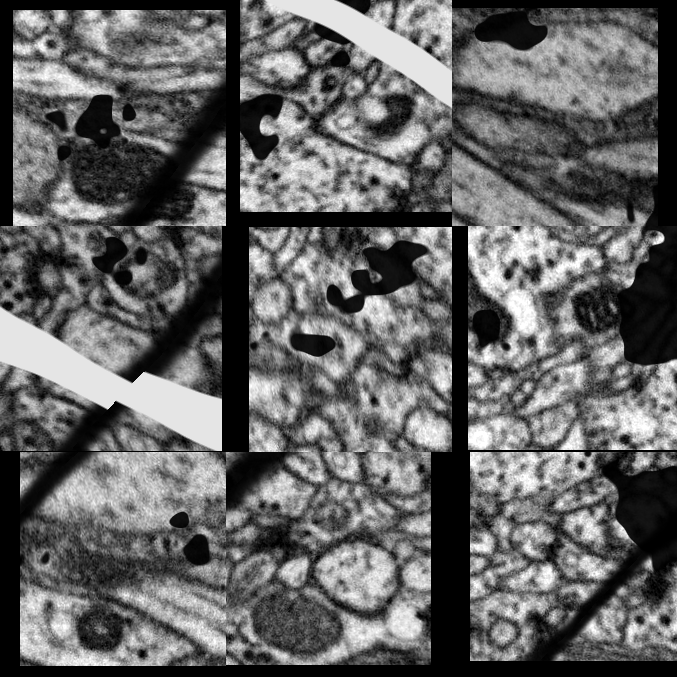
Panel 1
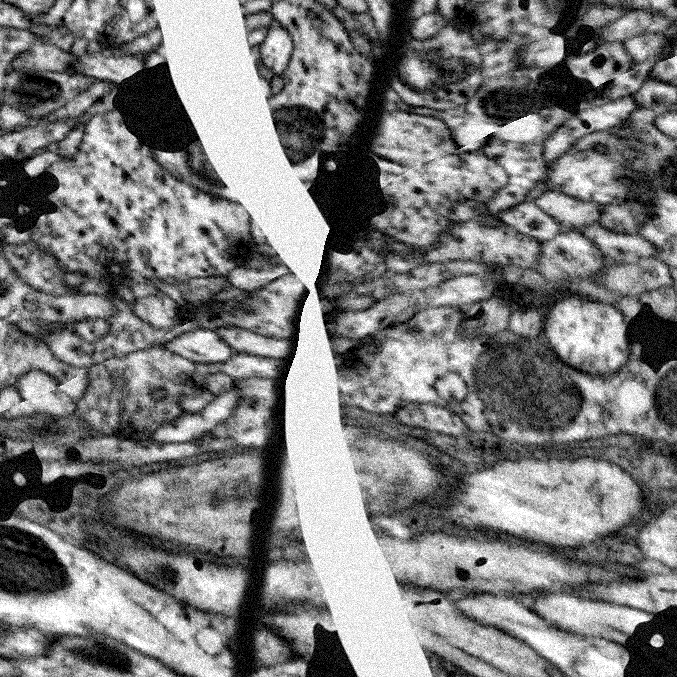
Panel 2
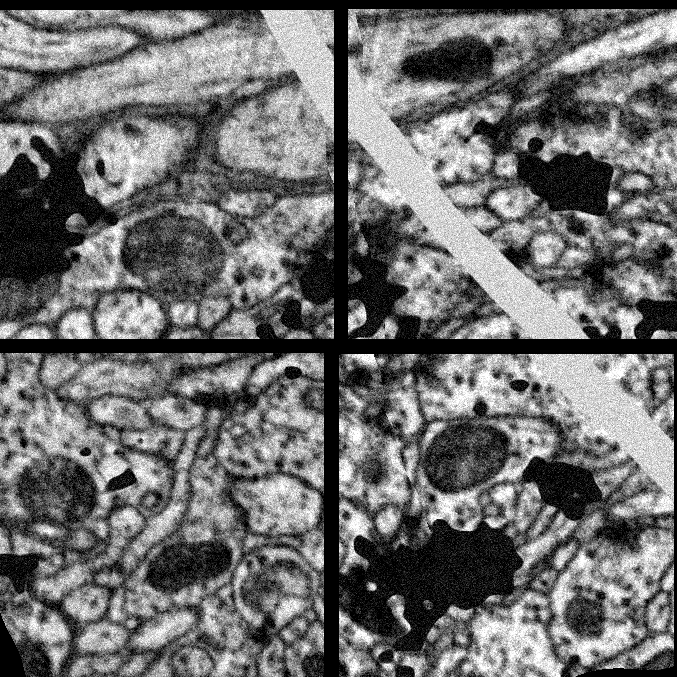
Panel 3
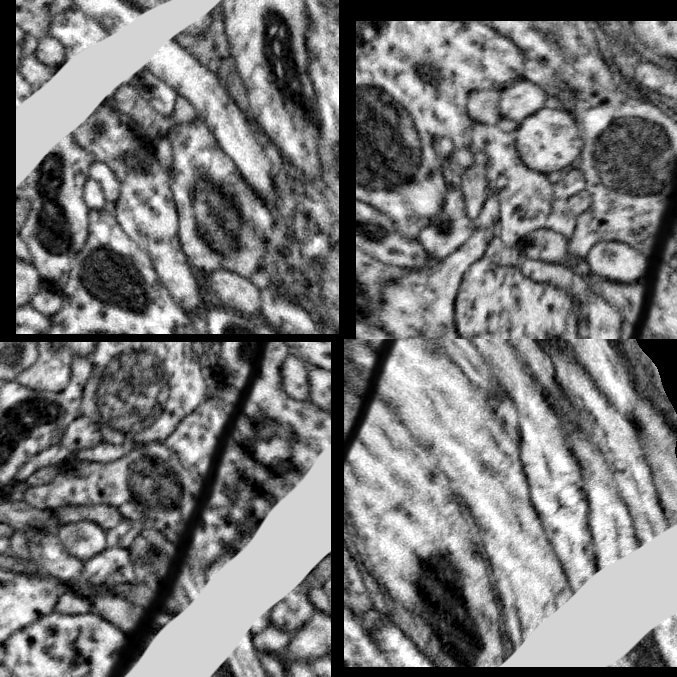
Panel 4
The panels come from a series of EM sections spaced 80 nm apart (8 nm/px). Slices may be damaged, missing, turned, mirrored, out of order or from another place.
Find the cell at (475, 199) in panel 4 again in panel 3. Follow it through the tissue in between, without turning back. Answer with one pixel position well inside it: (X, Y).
(122, 413)

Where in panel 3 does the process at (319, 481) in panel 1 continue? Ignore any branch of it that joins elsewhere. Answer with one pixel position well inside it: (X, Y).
(183, 414)

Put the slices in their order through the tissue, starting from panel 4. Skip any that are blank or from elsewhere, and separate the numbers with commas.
4, 3, 2, 1

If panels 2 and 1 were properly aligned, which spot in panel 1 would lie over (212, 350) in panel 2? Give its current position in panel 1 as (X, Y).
(550, 579)

